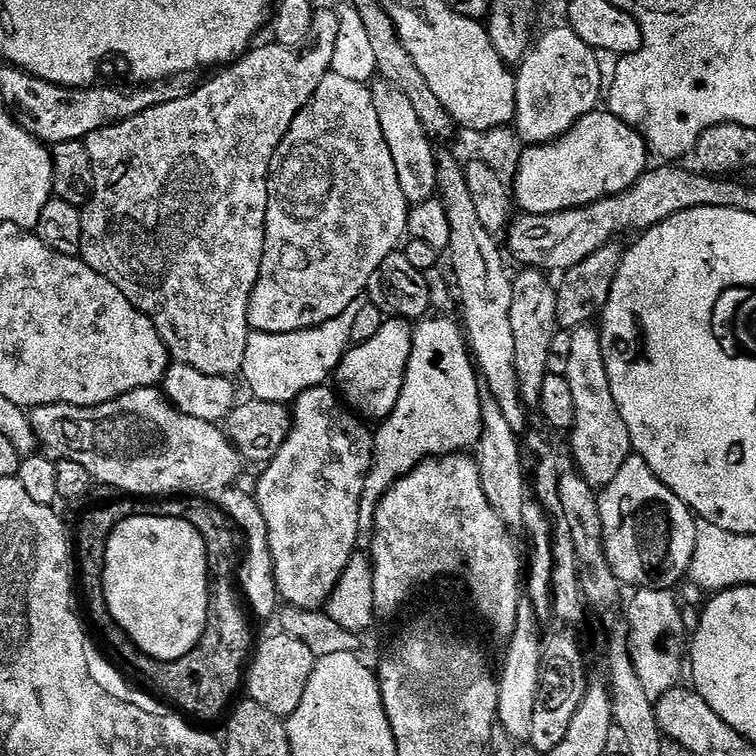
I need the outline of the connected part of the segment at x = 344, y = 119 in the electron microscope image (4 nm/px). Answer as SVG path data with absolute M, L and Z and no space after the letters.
M334 71L322 78L322 86L314 90L310 102L294 118L290 130L286 130L286 138L278 146L268 171L268 209L266 210L266 230L264 231L264 253L260 277L250 294L248 303L248 327L253 332L269 332L270 334L286 334L307 328L317 328L334 318L338 318L350 306L350 302L361 299L367 293L370 278L374 278L374 270L386 262L391 252L401 247L408 231L408 214L410 205L402 194L402 186L398 186L398 170L394 170L394 157L390 155L390 146L386 146L386 134L382 134L382 125L378 122L378 110L374 110L374 98L371 87L367 83L359 84L353 79L342 78Z

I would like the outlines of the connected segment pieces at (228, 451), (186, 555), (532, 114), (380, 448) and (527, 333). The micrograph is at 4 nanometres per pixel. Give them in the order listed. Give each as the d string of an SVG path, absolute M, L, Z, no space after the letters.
M159 387L139 388L89 408L47 404L31 409L30 419L37 441L43 446L45 444L53 457L73 460L78 462L78 466L86 466L97 485L109 484L117 488L120 494L132 498L176 498L181 494L192 498L208 498L211 492L212 495L218 494L224 488L233 487L235 480L232 479L239 474L242 465L242 457L232 447L232 441L228 439L223 427L202 422L202 418L190 418L190 414L182 414L172 407Z
M133 514L117 523L102 548L102 600L107 615L131 643L155 660L182 658L202 638L208 621L209 579L208 541L185 520Z
M552 28L544 37L531 45L530 51L519 61L516 72L516 119L514 127L525 145L549 144L559 136L565 136L583 116L597 111L602 100L602 74L598 70L598 58L589 44L582 42L571 28Z
M421 319L415 325L402 394L392 413L373 433L372 466L359 506L359 524L366 532L376 520L381 498L406 473L413 472L424 460L464 454L480 443L482 380L470 344L457 321L432 319Z
M524 270L521 271L521 276L518 275L512 281L512 305L510 306L510 327L514 330L514 352L516 354L516 369L518 370L518 382L520 383L520 396L523 398L525 405L534 406L541 403L543 394L544 380L550 375L548 371L548 363L550 362L550 346L554 342L554 338L558 333L558 298L556 297L557 285L551 284L549 277L539 270Z

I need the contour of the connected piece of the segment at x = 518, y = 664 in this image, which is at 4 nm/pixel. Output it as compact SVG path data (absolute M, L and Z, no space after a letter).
M526 598L521 599L518 608L518 622L515 632L508 641L504 668L498 678L499 698L497 721L517 743L527 743L534 730L534 708L537 706L537 694L540 689L540 673L543 672L544 641L540 634L540 617L533 604Z

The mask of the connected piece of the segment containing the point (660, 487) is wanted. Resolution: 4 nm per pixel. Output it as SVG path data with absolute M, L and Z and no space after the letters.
M635 454L626 458L622 470L618 470L618 478L610 482L599 493L600 513L602 514L602 526L604 527L604 549L608 555L608 561L612 572L619 578L621 585L633 584L633 589L658 588L675 589L675 584L680 579L689 575L692 559L694 558L694 546L696 545L697 517L691 508L678 498L668 487L661 482L646 466L641 456Z

